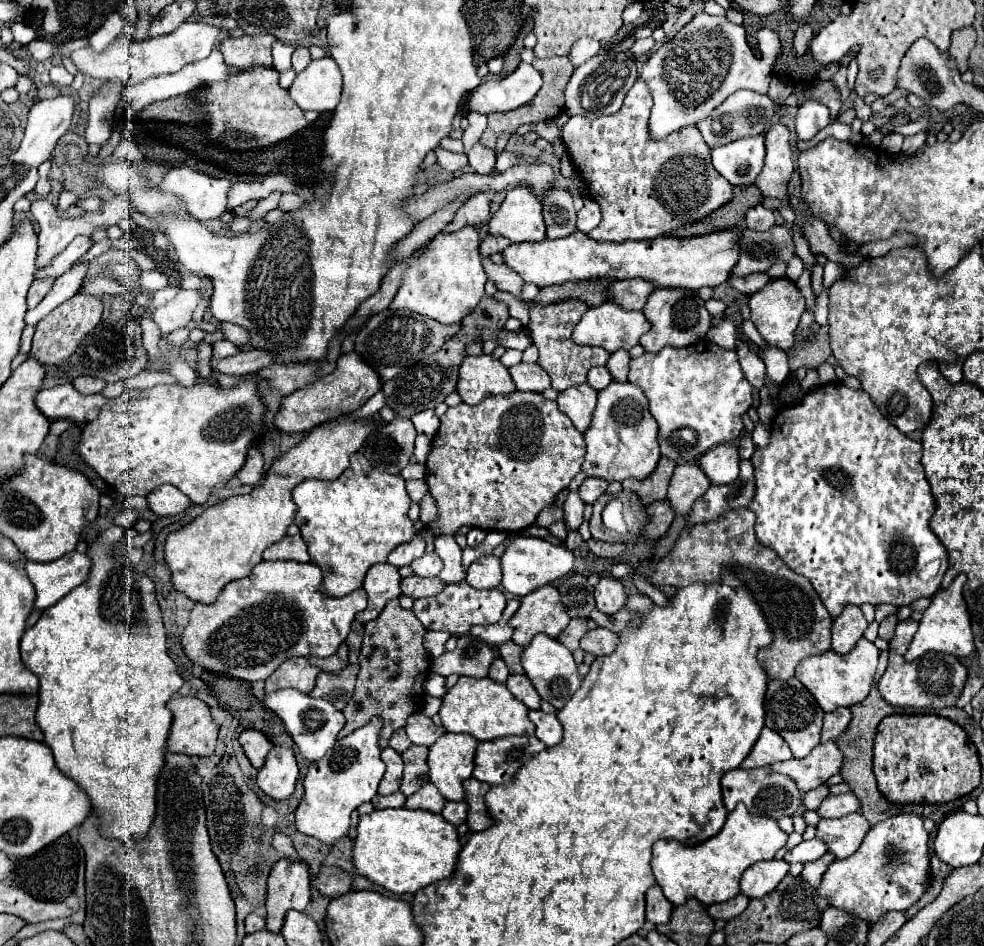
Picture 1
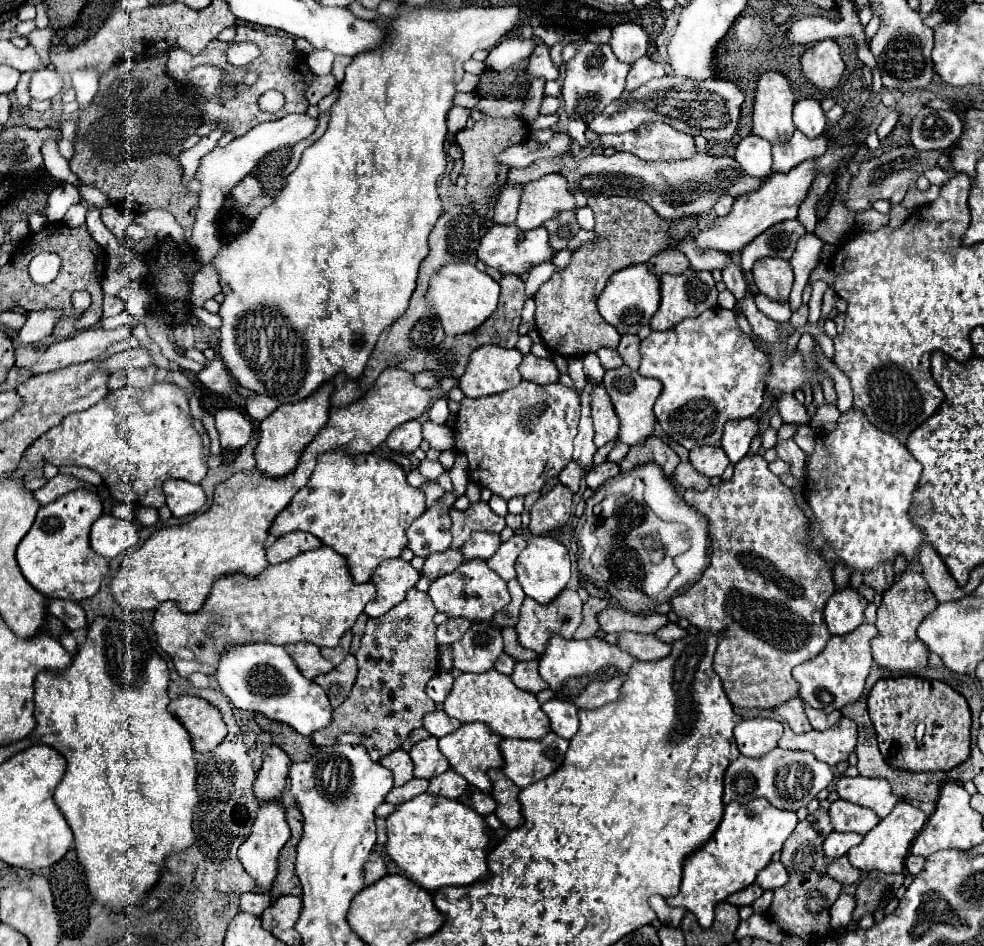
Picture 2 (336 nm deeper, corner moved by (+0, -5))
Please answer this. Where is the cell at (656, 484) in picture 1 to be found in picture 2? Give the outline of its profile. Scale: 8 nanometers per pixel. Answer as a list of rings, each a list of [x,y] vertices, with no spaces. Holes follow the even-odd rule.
[[[652,435],[642,445],[630,447],[628,455],[620,461],[620,469],[628,471],[628,469],[632,469],[636,465],[642,465],[642,463],[648,463],[648,461],[656,461],[668,477],[672,477],[676,465],[680,463],[678,455],[670,449],[670,445],[666,445],[660,437]]]

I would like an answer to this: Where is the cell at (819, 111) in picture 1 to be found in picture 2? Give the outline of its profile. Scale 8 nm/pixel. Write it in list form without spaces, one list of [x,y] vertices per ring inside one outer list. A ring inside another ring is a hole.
[[[802,99],[794,105],[794,125],[806,137],[814,139],[826,131],[826,117],[818,99]]]

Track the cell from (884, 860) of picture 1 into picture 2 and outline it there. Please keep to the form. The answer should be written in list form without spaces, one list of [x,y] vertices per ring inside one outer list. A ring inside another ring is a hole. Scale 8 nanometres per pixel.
[[[898,801],[888,817],[884,817],[874,829],[870,829],[864,835],[864,841],[858,847],[852,847],[848,851],[848,859],[854,867],[860,871],[874,871],[880,869],[884,873],[902,873],[904,871],[904,857],[910,853],[910,845],[916,839],[916,835],[926,825],[928,815],[916,805],[908,801]]]

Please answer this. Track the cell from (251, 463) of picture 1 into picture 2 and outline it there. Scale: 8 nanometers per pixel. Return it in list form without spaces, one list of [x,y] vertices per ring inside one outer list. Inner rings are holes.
[[[220,409],[214,413],[216,431],[222,449],[242,449],[254,435],[252,423],[236,409]]]

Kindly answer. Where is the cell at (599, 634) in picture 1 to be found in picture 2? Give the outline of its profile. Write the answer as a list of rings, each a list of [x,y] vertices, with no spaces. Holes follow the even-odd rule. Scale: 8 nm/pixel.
[[[620,633],[618,635],[620,649],[634,655],[640,661],[662,659],[672,651],[672,645],[660,641],[656,635],[640,635],[640,633]]]

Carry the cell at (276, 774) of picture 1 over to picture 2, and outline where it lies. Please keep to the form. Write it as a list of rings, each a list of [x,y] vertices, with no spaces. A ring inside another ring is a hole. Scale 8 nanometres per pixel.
[[[264,803],[260,805],[258,817],[252,825],[252,833],[250,837],[240,845],[238,849],[238,859],[244,865],[246,873],[254,879],[256,887],[262,891],[270,891],[272,881],[278,873],[278,855],[280,849],[284,847],[284,843],[290,839],[290,827],[286,823],[286,815],[284,815],[284,807],[280,803]]]

